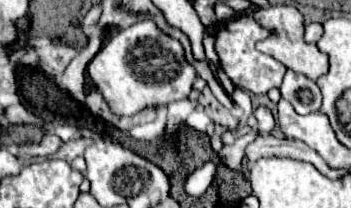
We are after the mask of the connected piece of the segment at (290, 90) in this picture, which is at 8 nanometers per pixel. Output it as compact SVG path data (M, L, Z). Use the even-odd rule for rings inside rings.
M287 69L285 77L283 77L283 83L281 83L281 97L287 99L299 115L307 115L307 113L319 111L319 107L321 107L321 93L319 93L317 83L311 81L311 79L307 79L307 77L303 77L303 75L299 75L299 73L293 73L291 69ZM301 89L311 91L311 95L313 95L313 97L311 97L311 103L305 105L305 103L299 101L297 93L299 93Z

